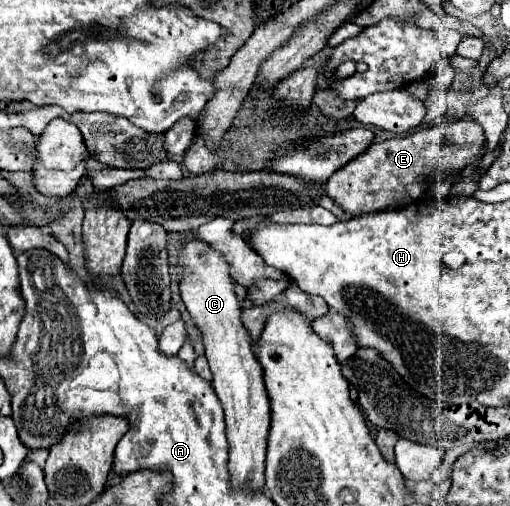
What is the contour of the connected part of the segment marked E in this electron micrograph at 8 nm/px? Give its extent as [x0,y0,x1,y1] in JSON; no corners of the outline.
[326,120,486,214]

